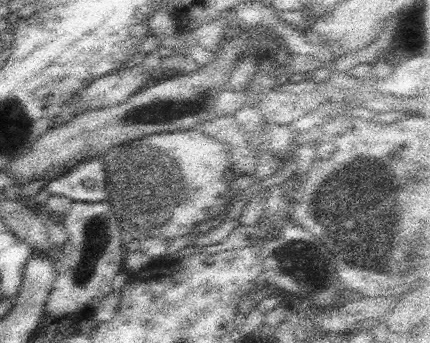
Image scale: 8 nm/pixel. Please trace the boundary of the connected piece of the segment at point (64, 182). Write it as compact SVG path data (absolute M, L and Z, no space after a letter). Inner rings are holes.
M104 156L88 158L45 186L50 196L65 196L73 202L108 200Z

